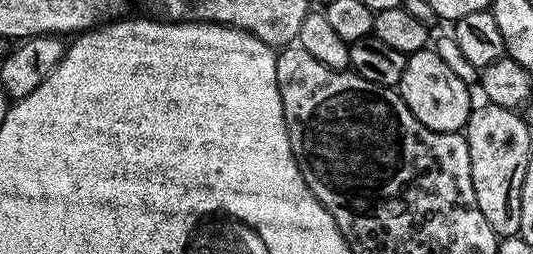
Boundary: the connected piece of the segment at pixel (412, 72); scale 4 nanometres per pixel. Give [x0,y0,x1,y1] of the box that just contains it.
[397,47,473,133]

